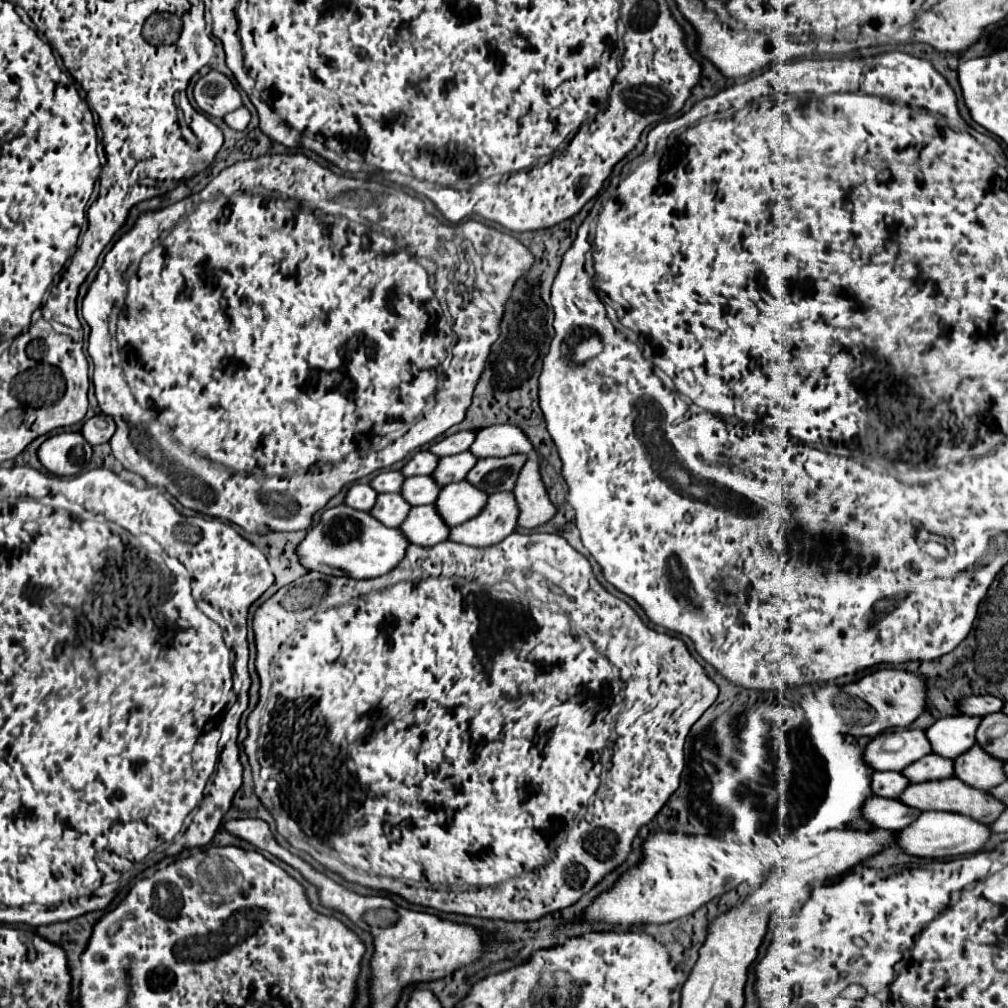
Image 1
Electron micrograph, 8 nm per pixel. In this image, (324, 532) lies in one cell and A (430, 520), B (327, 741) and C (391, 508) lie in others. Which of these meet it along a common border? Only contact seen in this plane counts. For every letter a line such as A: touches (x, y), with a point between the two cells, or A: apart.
A: touches (404, 535)
B: touches (360, 579)
C: touches (382, 522)

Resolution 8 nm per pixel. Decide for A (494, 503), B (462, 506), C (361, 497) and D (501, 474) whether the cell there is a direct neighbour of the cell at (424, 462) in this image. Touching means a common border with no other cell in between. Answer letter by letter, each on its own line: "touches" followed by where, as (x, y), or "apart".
A: apart
B: apart
C: apart
D: apart

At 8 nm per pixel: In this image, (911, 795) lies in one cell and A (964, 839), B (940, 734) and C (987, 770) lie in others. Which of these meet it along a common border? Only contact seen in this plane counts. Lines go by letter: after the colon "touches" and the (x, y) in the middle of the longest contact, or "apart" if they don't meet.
A: touches (959, 814)
B: apart
C: touches (967, 784)

